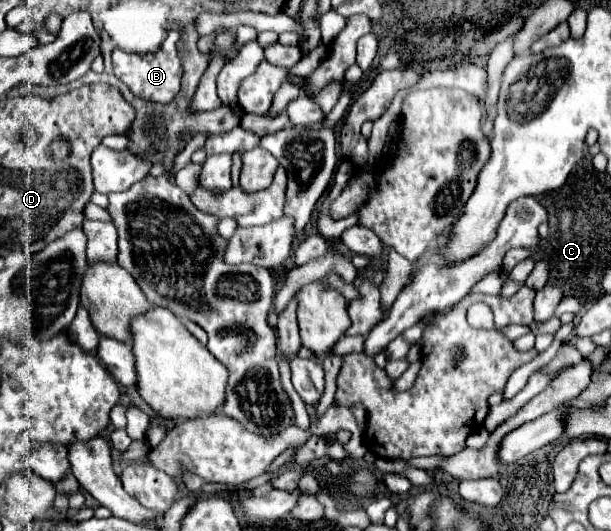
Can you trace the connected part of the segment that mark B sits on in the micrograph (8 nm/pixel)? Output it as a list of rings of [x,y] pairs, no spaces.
[[[169,31],[169,37],[163,41],[161,49],[153,55],[131,55],[121,49],[113,51],[113,71],[115,75],[129,85],[129,89],[153,103],[169,103],[181,89],[181,77],[183,77],[183,67],[177,51],[177,41],[179,41],[179,31]]]

